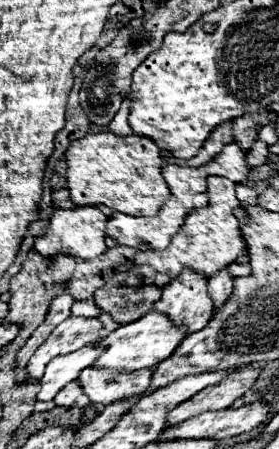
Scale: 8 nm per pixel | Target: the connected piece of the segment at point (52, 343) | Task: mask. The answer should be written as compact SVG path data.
M68 317L62 321L50 337L36 349L32 359L28 361L28 375L40 379L44 375L44 367L50 359L58 355L68 355L86 343L96 343L104 335L102 323L98 319L88 317Z

